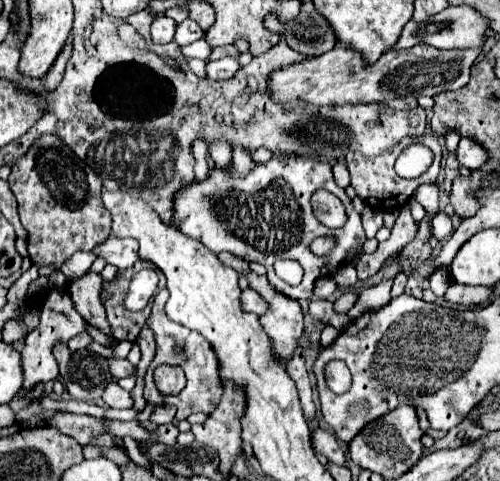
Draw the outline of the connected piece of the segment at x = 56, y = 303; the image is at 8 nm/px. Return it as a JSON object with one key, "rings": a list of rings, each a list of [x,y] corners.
{"rings":[[[50,288],[40,298],[36,298],[34,304],[40,312],[40,324],[36,330],[32,330],[26,336],[26,348],[22,350],[22,368],[24,368],[24,390],[32,388],[36,382],[48,382],[58,378],[58,366],[56,358],[52,354],[54,346],[60,342],[68,342],[80,332],[88,330],[88,322],[82,318],[82,314],[72,306],[72,298],[68,294],[68,288]]]}

